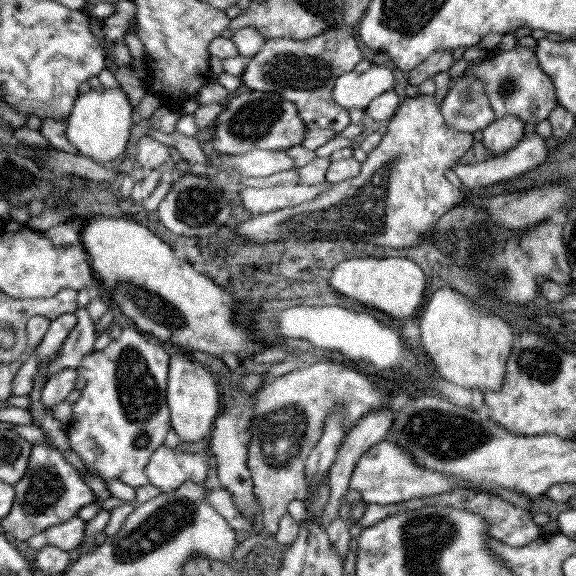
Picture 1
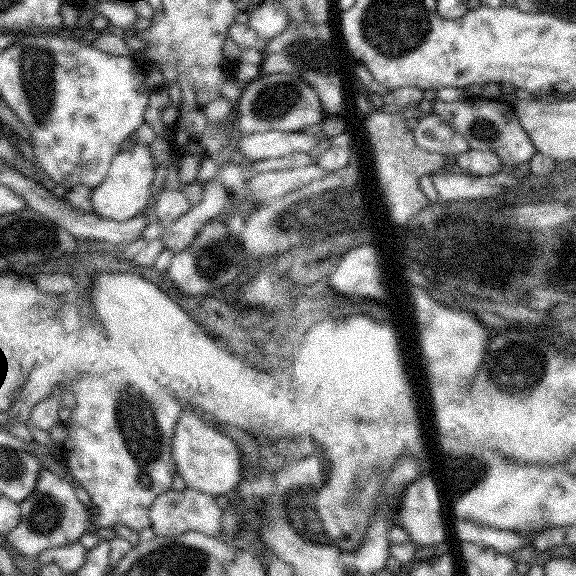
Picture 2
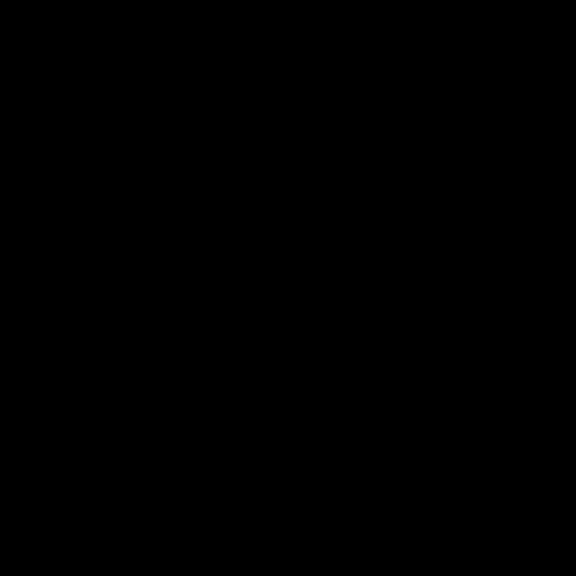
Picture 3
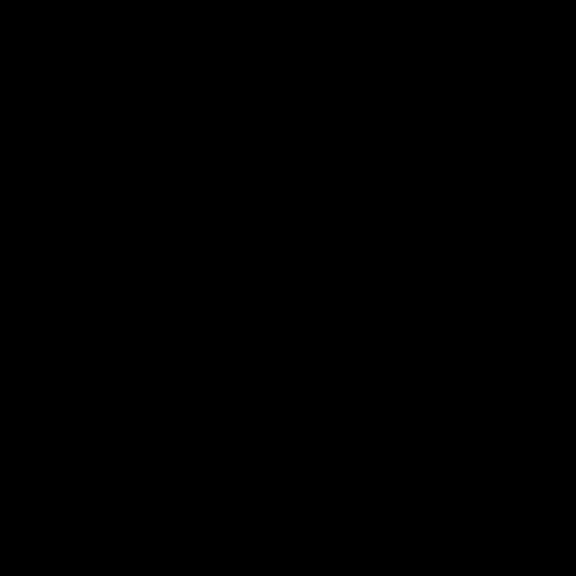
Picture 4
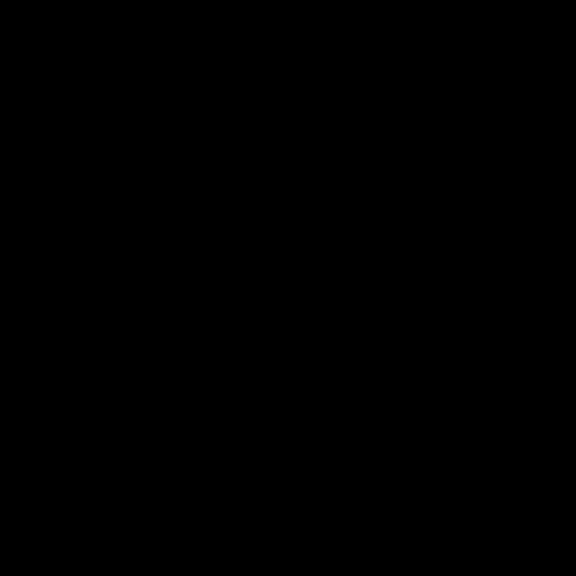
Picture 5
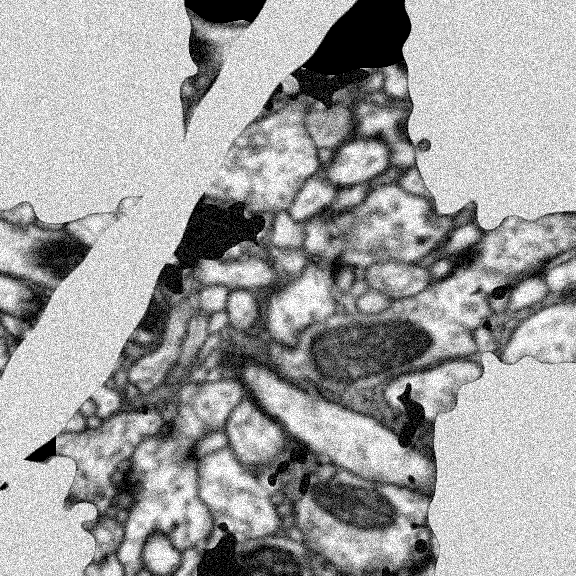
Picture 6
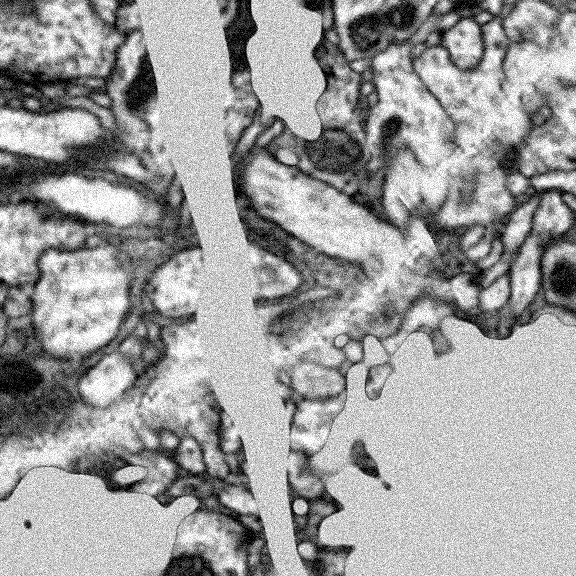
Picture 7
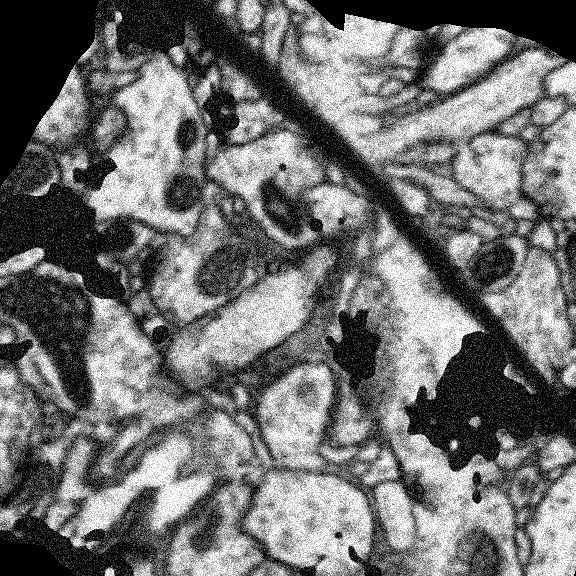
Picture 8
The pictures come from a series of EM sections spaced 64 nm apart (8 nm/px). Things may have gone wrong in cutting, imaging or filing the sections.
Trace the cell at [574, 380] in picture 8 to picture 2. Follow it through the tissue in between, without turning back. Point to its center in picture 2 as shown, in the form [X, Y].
[242, 34]

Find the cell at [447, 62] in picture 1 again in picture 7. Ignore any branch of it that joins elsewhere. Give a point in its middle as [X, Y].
[189, 457]

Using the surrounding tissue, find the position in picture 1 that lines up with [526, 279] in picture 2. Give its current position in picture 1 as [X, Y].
[543, 277]

